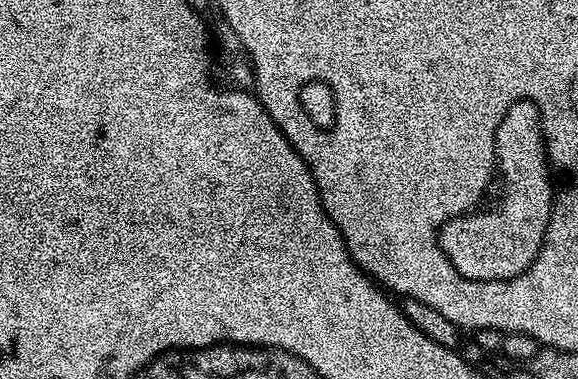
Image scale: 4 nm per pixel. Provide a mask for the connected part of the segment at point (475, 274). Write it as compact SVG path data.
M519 101L502 115L496 136L498 173L504 176L504 202L497 213L473 211L447 221L438 234L440 250L454 271L475 281L509 281L536 261L552 214L554 174L544 148L540 112L532 101Z

